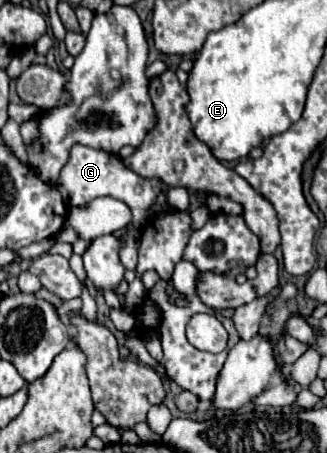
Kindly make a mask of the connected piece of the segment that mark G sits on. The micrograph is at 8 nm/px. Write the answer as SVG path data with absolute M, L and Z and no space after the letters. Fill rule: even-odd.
M74 145L74 151L70 151L70 161L62 169L62 175L58 179L58 189L62 191L62 197L70 205L80 205L80 203L90 203L96 197L108 195L118 201L124 201L134 217L132 217L132 227L140 227L146 221L146 211L148 207L156 201L156 195L162 191L164 183L160 179L146 179L128 169L122 159L114 153L98 151L92 147L78 147Z

